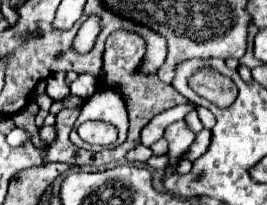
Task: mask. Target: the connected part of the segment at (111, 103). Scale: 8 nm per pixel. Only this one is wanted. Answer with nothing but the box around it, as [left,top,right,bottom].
[71,89,129,149]

